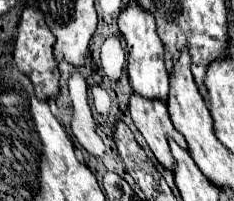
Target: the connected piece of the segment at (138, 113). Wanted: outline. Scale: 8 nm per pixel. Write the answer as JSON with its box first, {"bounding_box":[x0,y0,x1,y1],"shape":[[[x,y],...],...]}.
{"bounding_box":[128,93,186,169],"shape":[[[132,93],[128,109],[130,109],[134,125],[146,139],[154,157],[160,161],[160,165],[164,165],[166,169],[172,169],[174,157],[168,147],[168,137],[172,137],[180,147],[186,147],[186,141],[172,125],[166,103],[154,101],[154,99],[144,99],[144,97],[138,97],[136,93]]]}

